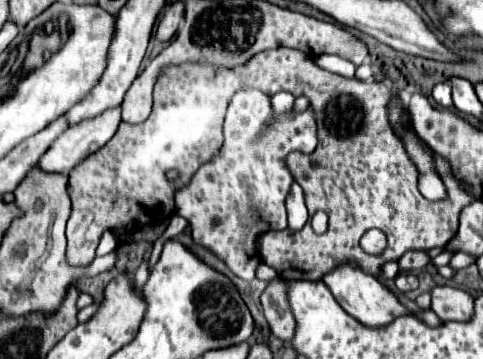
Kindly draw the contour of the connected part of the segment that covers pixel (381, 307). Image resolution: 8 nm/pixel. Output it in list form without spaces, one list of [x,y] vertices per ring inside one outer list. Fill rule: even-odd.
[[[344,264],[338,266],[334,272],[326,274],[326,278],[322,278],[324,284],[330,288],[330,292],[334,294],[336,302],[352,316],[356,318],[360,324],[368,326],[368,328],[382,328],[386,324],[390,324],[394,318],[408,314],[408,310],[396,300],[396,296],[384,288],[376,276],[370,276],[366,272],[362,272],[358,266],[352,264]]]

